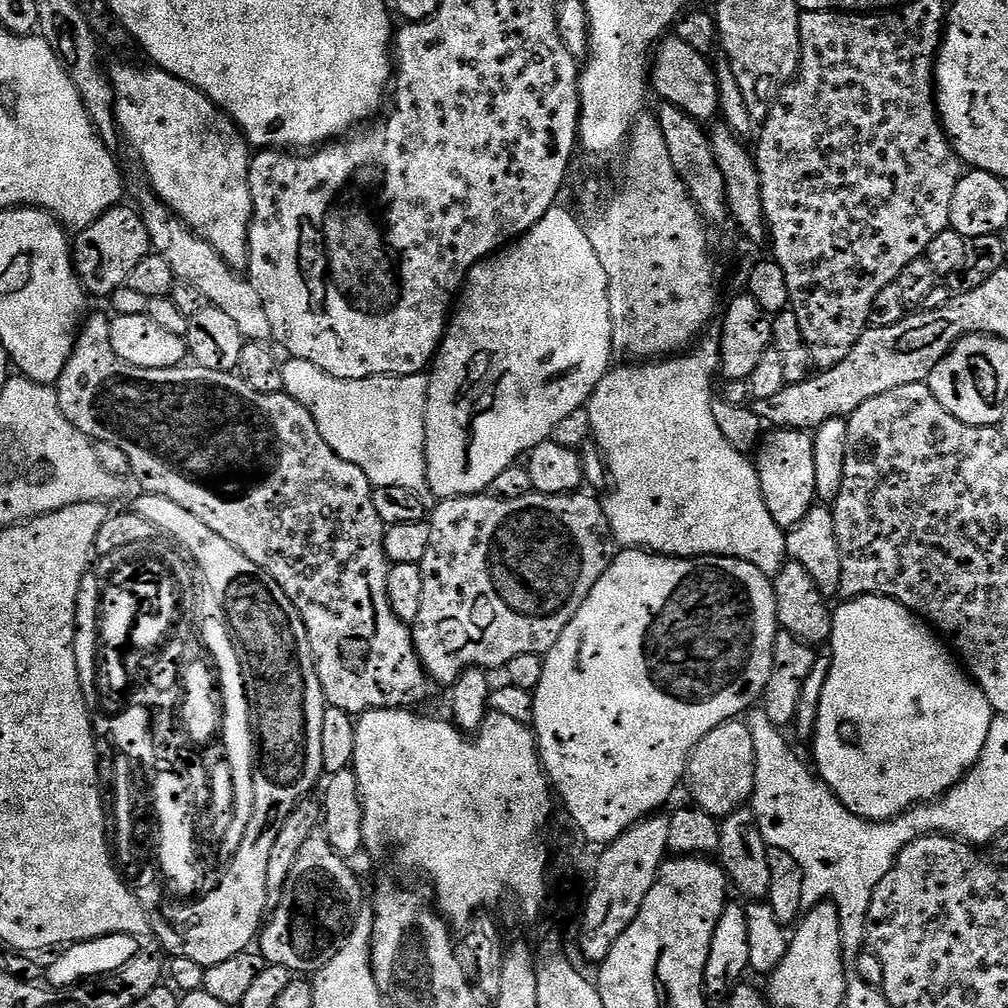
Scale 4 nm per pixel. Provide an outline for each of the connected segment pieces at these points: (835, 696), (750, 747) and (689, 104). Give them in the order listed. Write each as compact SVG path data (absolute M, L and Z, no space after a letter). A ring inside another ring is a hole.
M873 594L871 596L853 596L840 603L844 604L835 605L832 613L830 641L832 669L830 678L826 678L826 690L822 690L822 706L818 710L816 734L810 741L812 752L816 755L814 768L820 779L832 789L833 794L854 814L858 814L864 820L877 822L894 820L908 809L915 808L917 804L927 804L940 799L976 765L986 746L986 738L990 734L994 713L986 694L965 671L961 661L950 651L949 645L915 612L902 606L899 600Z
M739 719L727 720L720 724L692 751L688 759L686 773L686 788L692 791L695 807L711 816L723 818L739 808L745 807L751 801L754 790L754 772L756 759L754 758L754 738L750 738L747 723Z
M674 34L665 35L655 49L650 64L650 88L655 95L657 92L661 96L659 99L663 103L678 106L678 110L690 114L690 118L695 120L712 122L720 112L720 95L713 61L705 53L686 46L686 42Z

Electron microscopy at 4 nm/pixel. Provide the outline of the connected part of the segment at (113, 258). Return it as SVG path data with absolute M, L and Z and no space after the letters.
M113 206L102 213L90 226L79 229L71 241L72 264L76 275L84 284L85 293L111 297L114 290L125 287L130 278L130 270L142 262L152 252L150 234L146 222L142 222L135 207Z

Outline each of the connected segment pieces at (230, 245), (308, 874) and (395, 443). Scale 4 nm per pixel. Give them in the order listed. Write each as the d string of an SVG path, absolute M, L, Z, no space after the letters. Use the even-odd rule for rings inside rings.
M116 64L107 69L114 86L116 126L121 137L128 139L144 167L143 179L163 202L173 217L179 218L198 233L230 267L248 267L248 227L252 221L252 199L248 181L250 145L243 132L208 95L182 82L174 74L155 66L139 68L136 64Z
M323 830L310 834L310 839L302 845L302 850L298 850L294 870L290 870L286 878L282 902L271 911L258 937L258 951L268 964L288 968L294 974L315 974L322 966L326 966L326 962L330 962L330 958L334 958L334 954L338 954L338 950L342 950L357 914L366 904L360 880L348 864L351 863L336 853Z
M289 359L283 365L284 392L296 399L314 418L322 438L346 462L354 462L373 488L406 486L422 498L425 509L436 507L438 497L428 490L428 467L424 443L426 442L426 402L428 401L428 376L371 376L368 380L339 380L305 360Z

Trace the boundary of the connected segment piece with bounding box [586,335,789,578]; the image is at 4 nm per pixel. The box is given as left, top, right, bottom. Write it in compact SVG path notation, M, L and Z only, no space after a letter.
M705 335L695 347L683 354L656 358L651 362L624 362L628 364L622 365L621 368L616 368L617 366L609 367L608 372L602 378L602 382L598 382L594 394L586 405L586 413L588 412L588 424L592 427L592 436L596 439L593 440L595 447L599 448L600 455L604 458L604 465L610 473L611 488L613 487L612 493L606 498L603 497L604 513L610 522L610 530L614 534L617 545L621 549L638 548L662 556L678 556L681 558L729 556L750 562L754 566L758 566L758 570L762 570L762 574L774 578L783 570L786 561L789 559L786 550L786 532L785 529L778 526L778 522L774 522L774 518L770 518L770 510L766 510L766 498L762 498L762 486L758 482L755 463L745 453L734 450L734 446L730 446L730 442L726 442L722 430L718 430L718 425L714 422L712 383L715 382L716 376L718 380L718 373L720 372L720 341L715 335L707 336Z

